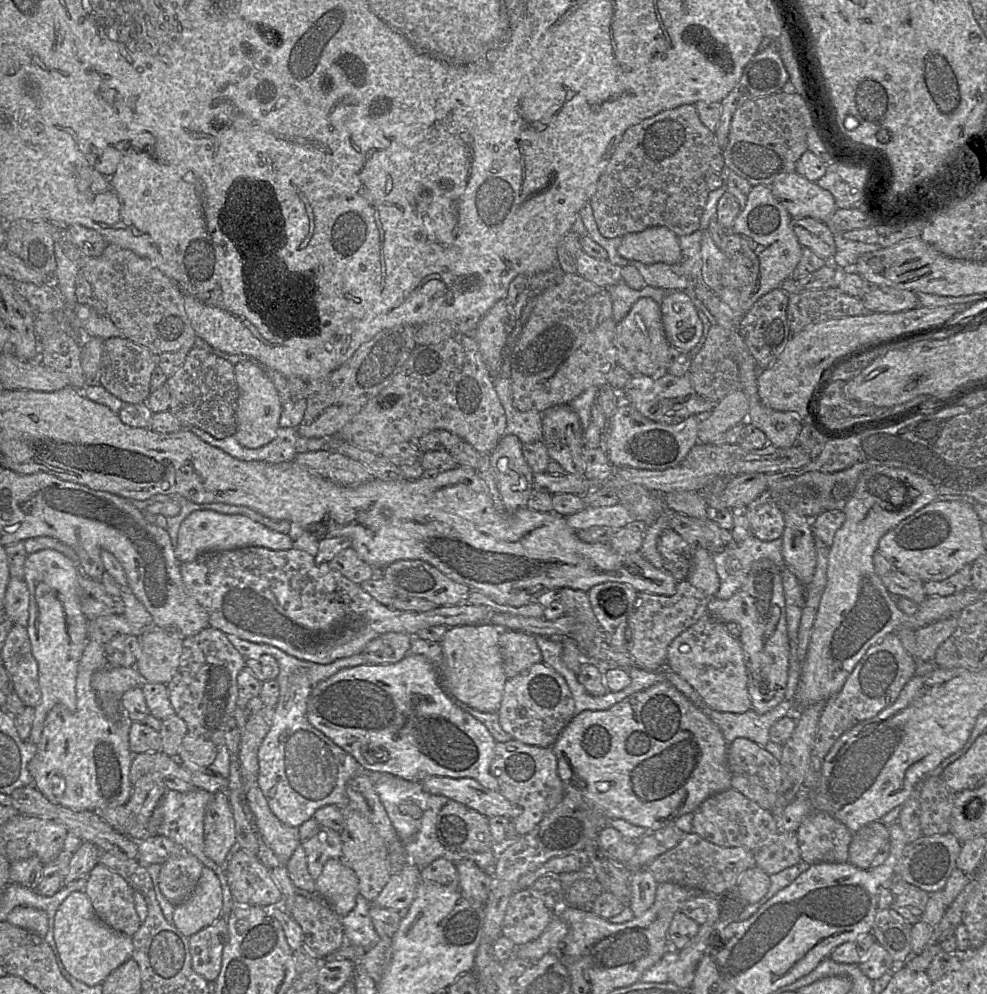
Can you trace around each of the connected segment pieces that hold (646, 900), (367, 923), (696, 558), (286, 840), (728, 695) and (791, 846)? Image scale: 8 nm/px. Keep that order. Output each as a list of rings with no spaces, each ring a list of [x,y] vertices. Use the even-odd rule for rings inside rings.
[[[648,869],[632,871],[631,900],[628,907],[634,918],[643,915],[654,904],[658,883]]]
[[[358,895],[355,907],[342,916],[345,942],[370,948],[381,939],[369,915],[371,905],[371,902]]]
[[[694,548],[686,580],[707,597],[719,589],[719,576],[712,554],[705,548]]]
[[[257,781],[247,782],[246,801],[260,838],[286,864],[300,845],[298,829],[284,824],[272,813]]]
[[[705,613],[670,643],[665,669],[685,680],[708,708],[717,712],[742,714],[751,709],[743,651],[739,640],[728,634],[724,624]]]
[[[780,832],[770,845],[754,852],[756,867],[769,876],[802,861],[797,832]]]

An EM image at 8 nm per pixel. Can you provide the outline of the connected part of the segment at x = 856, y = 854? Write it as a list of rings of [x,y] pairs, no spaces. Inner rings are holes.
[[[881,821],[869,823],[853,834],[847,862],[856,868],[867,870],[885,844],[889,844],[889,827]]]

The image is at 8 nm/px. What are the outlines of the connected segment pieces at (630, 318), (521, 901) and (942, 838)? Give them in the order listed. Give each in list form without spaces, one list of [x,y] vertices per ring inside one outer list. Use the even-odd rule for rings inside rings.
[[[650,297],[638,299],[628,314],[616,325],[615,346],[618,365],[632,376],[659,378],[668,373],[669,343],[664,331],[660,305]]]
[[[532,888],[517,890],[511,897],[502,922],[502,936],[511,939],[516,946],[538,938],[548,926],[554,911],[550,911],[541,895]]]
[[[952,834],[921,836],[908,843],[895,867],[896,877],[928,894],[942,891],[959,856],[962,843]]]

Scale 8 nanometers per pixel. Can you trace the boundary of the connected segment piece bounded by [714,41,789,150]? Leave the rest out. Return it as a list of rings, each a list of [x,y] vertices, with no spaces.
[[[776,41],[764,50],[758,51],[745,66],[737,84],[720,102],[722,111],[717,129],[714,133],[719,147],[723,150],[727,146],[733,114],[744,102],[777,93],[788,87],[788,81],[789,75],[780,57]]]

